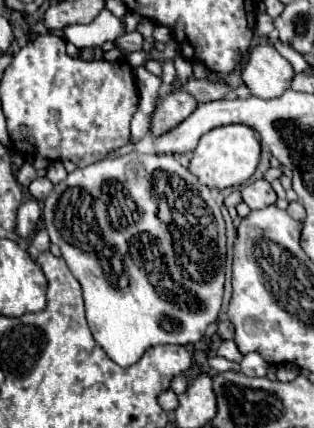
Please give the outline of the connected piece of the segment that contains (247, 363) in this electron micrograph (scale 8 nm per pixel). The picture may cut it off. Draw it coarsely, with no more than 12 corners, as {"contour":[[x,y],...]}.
{"contour":[[258,353],[240,363],[248,377],[266,377],[268,365]]}

